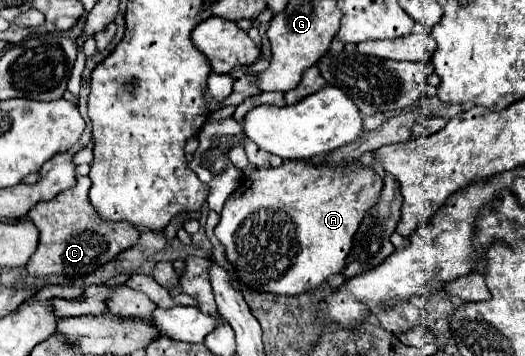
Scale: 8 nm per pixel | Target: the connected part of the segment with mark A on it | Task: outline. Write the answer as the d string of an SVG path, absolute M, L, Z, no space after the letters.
M284 161L282 167L270 167L270 169L256 169L252 171L252 175L248 175L246 179L242 179L242 183L238 185L238 189L226 199L224 203L224 209L220 213L220 223L216 225L214 233L218 237L218 241L224 245L224 251L226 251L226 259L228 263L234 267L234 273L238 277L238 281L252 289L252 291L258 291L258 293L272 293L272 295L278 295L278 297L292 297L292 295L300 295L300 293L306 293L306 291L314 291L318 287L322 287L328 277L336 275L336 273L342 273L344 271L344 263L346 263L346 257L348 257L348 251L352 249L352 239L366 215L368 209L372 209L372 205L376 205L376 199L382 191L382 179L380 175L372 169L372 167L364 167L364 165L346 165L346 167L340 167L340 169L330 169L326 165L308 165L308 161Z

